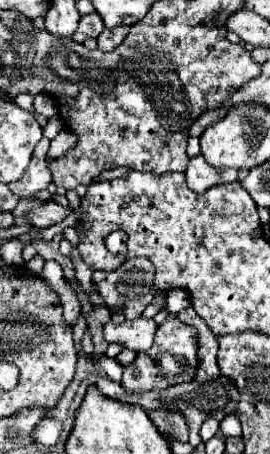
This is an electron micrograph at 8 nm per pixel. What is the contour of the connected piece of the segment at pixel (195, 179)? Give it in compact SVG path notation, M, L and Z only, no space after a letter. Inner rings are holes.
M202 155L192 157L186 169L188 187L194 193L204 193L206 189L220 185L220 183L232 183L236 181L236 177L238 177L236 169L212 169L212 165L208 165Z

